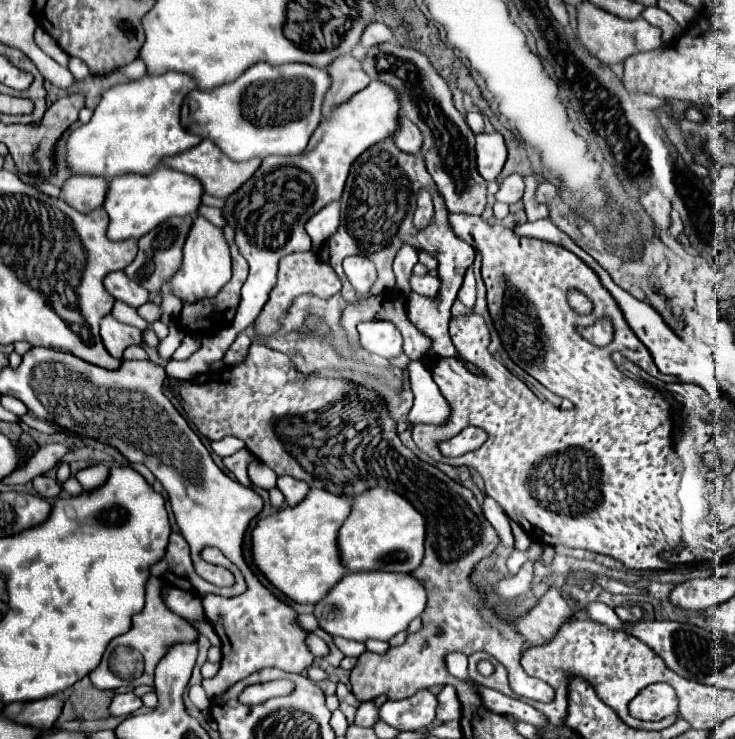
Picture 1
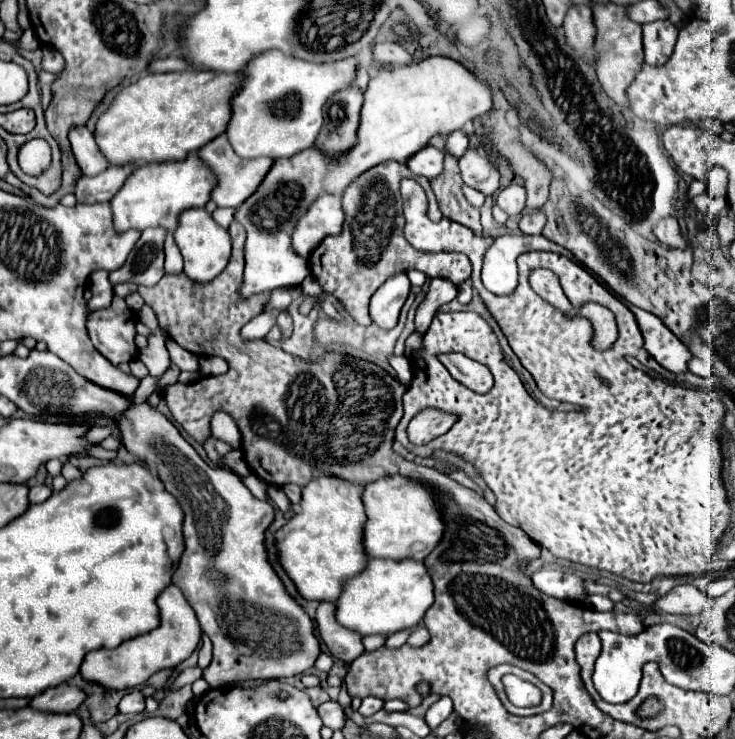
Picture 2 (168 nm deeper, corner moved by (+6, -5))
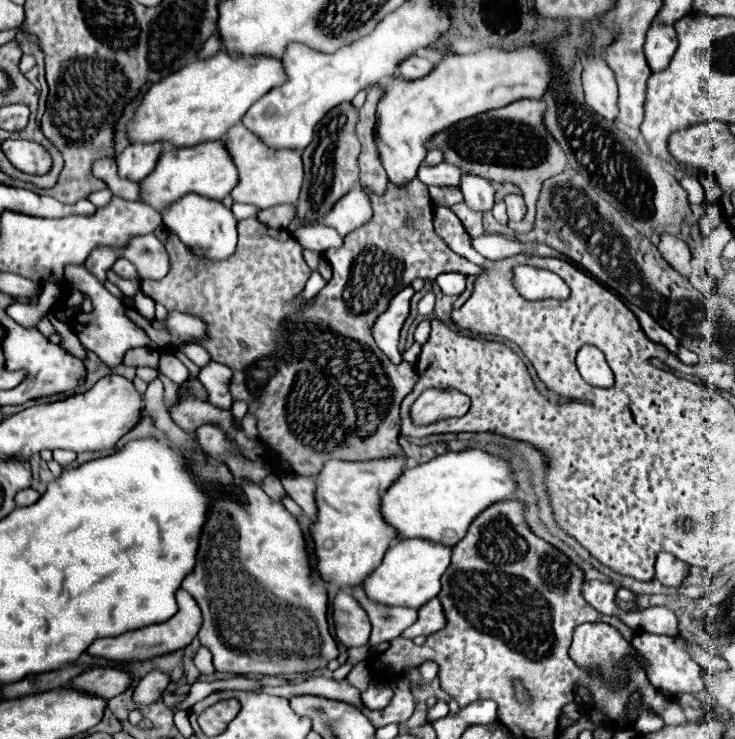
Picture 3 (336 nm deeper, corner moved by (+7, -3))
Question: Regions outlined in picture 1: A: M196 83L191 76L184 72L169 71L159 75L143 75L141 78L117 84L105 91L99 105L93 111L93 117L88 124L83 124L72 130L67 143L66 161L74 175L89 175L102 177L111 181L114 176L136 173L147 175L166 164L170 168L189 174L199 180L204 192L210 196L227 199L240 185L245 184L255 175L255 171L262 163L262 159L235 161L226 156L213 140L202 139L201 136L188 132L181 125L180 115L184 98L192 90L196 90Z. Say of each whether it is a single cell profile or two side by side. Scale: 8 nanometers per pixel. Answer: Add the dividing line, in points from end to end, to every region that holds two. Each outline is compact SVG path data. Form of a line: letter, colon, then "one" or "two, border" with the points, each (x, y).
A: two, border (202, 141), (184, 151), (170, 155), (162, 163)

